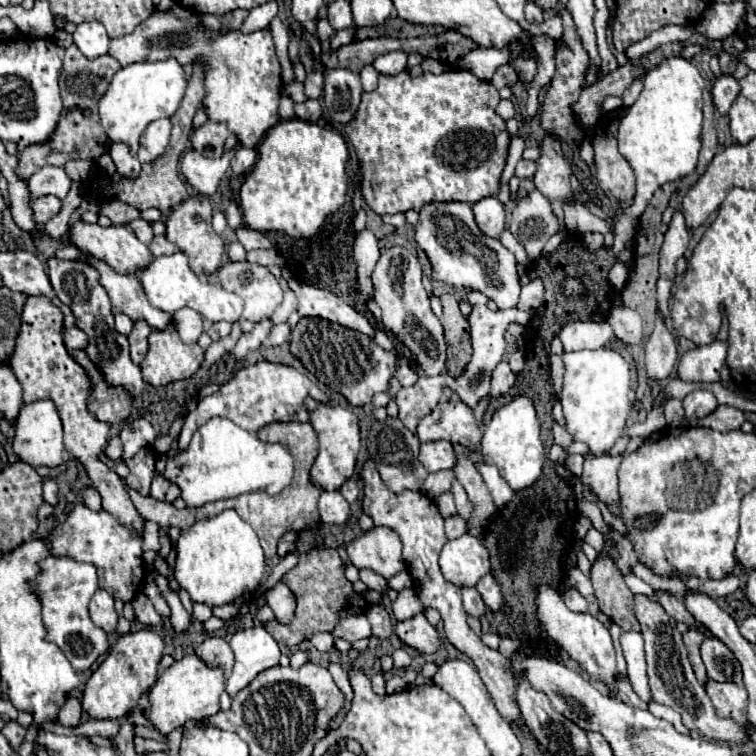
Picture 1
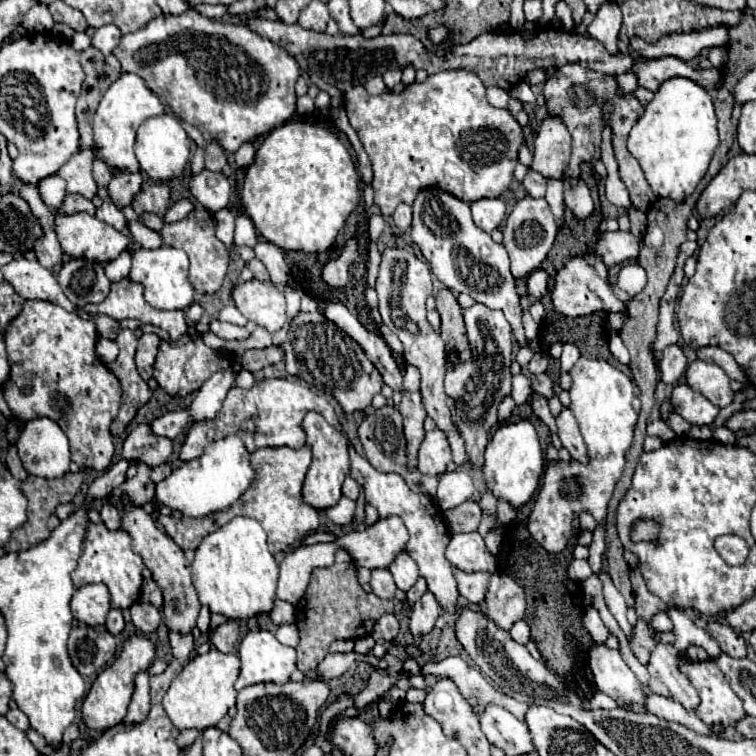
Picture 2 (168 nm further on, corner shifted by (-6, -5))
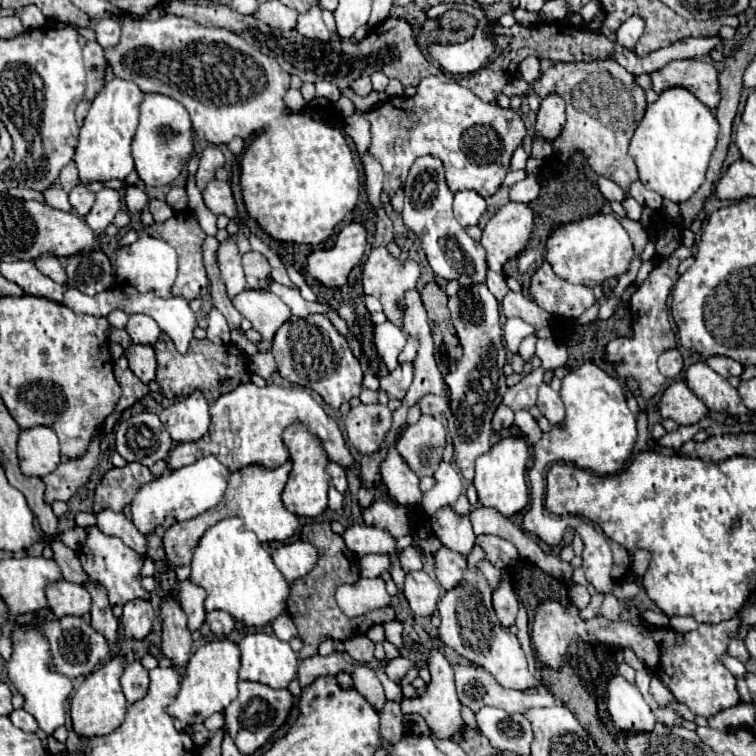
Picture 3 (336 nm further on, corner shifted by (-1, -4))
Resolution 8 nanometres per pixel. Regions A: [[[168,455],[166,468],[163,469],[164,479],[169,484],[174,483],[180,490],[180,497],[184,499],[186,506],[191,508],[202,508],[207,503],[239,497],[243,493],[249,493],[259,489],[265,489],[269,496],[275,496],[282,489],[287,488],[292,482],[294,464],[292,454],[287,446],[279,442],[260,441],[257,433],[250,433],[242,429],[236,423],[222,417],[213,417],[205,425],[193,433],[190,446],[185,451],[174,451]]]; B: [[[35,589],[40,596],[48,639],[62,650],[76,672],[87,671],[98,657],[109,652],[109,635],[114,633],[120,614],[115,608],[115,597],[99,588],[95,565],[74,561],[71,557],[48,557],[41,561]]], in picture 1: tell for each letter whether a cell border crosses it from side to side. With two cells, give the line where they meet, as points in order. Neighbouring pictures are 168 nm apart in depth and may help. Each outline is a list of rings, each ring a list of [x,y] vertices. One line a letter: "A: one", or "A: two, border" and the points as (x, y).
A: one
B: two, border (98, 587), (89, 601), (88, 615), (97, 626), (109, 634)

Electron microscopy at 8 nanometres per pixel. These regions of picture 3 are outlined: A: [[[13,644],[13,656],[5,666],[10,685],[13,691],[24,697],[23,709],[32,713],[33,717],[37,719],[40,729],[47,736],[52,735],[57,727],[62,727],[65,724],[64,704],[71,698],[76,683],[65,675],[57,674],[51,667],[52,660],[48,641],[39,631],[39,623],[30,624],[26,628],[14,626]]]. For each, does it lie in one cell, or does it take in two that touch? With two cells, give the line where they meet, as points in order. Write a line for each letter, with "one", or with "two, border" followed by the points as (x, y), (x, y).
A: one

